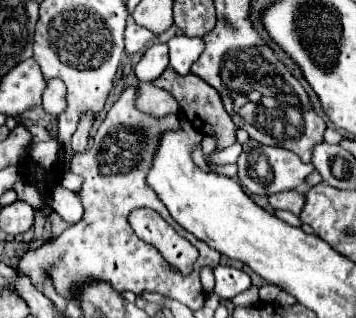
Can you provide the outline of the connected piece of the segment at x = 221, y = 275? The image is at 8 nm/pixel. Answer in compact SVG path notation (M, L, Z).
M228 264L216 266L214 268L214 276L216 276L216 288L214 288L214 292L222 300L234 298L236 294L240 294L240 292L244 292L244 290L248 290L252 286L250 276L244 270L238 270L238 268L228 266Z

